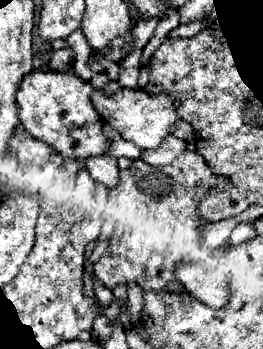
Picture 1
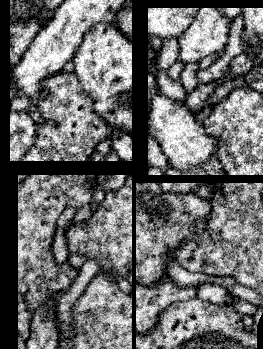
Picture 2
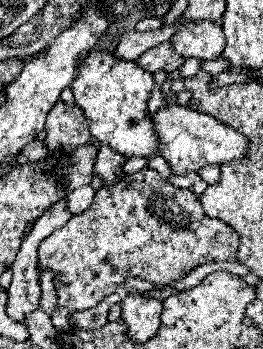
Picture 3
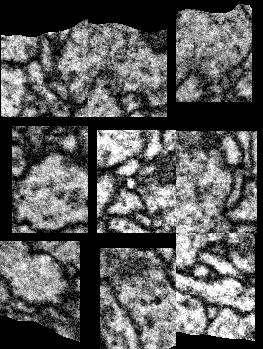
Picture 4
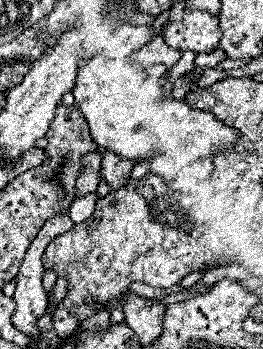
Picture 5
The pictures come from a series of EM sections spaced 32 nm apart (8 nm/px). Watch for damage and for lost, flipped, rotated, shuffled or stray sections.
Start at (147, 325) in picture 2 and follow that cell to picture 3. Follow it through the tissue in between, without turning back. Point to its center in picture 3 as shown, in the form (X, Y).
(143, 314)

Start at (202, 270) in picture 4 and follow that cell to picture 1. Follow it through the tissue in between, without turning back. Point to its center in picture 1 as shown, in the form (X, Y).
(105, 295)

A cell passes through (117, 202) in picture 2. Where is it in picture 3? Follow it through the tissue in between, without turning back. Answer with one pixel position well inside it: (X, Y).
(142, 228)

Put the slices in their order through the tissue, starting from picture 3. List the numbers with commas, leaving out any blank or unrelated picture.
3, 5, 4, 1, 2

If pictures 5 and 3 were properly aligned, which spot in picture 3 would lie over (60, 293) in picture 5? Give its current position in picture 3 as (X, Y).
(56, 287)

